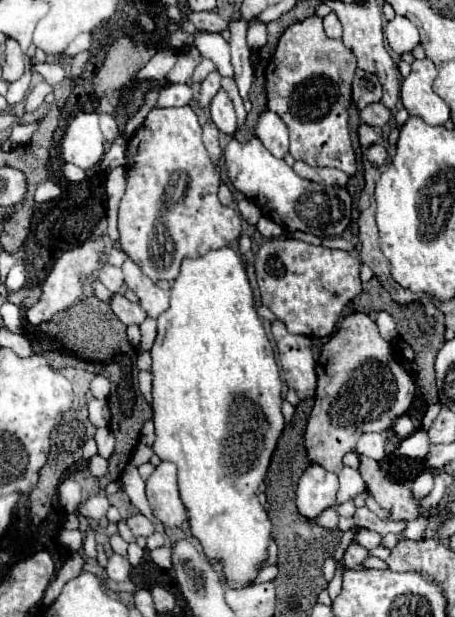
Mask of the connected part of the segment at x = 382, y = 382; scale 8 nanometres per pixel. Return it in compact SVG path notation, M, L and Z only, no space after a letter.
M350 314L346 316L338 330L330 336L330 340L324 344L320 360L320 368L324 370L324 376L318 376L318 388L316 388L316 404L306 424L304 444L308 450L308 456L314 464L320 464L322 468L330 472L342 470L342 456L346 452L352 452L356 446L356 440L362 432L384 432L392 426L392 420L406 414L406 410L412 404L414 398L414 380L404 370L404 366L394 358L390 342L386 342L380 334L376 324L366 314Z

